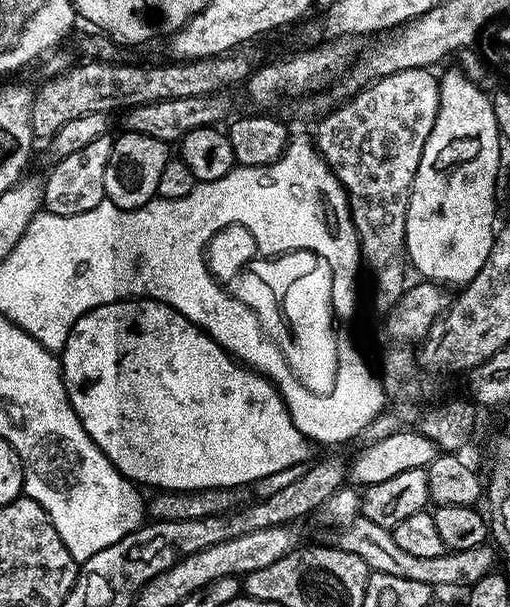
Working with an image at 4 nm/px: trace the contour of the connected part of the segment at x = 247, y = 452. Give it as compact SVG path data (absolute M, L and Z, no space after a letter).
M138 297L133 299L118 299L115 303L101 305L89 313L85 313L73 325L73 329L67 338L67 344L63 346L61 352L61 366L63 369L63 384L67 390L67 396L73 405L73 409L77 413L77 417L81 421L81 425L85 429L85 433L89 433L91 440L101 449L101 453L105 453L105 457L109 457L109 461L112 465L115 466L125 478L134 481L136 484L144 485L143 483L148 483L149 486L155 487L151 489L162 489L165 491L200 491L206 487L242 487L244 485L255 485L259 483L261 479L267 478L271 474L281 473L282 470L289 469L290 466L297 465L298 463L307 463L308 460L311 459L309 457L311 455L311 447L313 448L312 440L299 432L297 425L293 425L291 415L287 412L285 401L279 396L279 390L275 388L274 383L272 383L267 376L261 375L258 371L240 363L239 360L236 359L235 356L229 354L224 347L217 345L217 341L213 341L207 336L207 332L201 330L197 325L193 325L181 313L177 313L169 305L158 303L155 299L140 299Z

